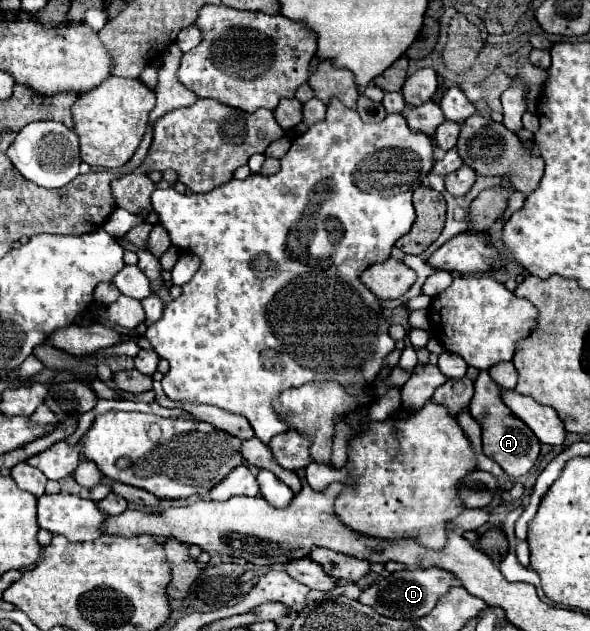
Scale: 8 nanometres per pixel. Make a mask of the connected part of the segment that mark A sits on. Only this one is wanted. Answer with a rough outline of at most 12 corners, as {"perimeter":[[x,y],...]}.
{"perimeter":[[486,371],[470,415],[482,451],[520,477],[538,459],[536,435],[502,403]]}

